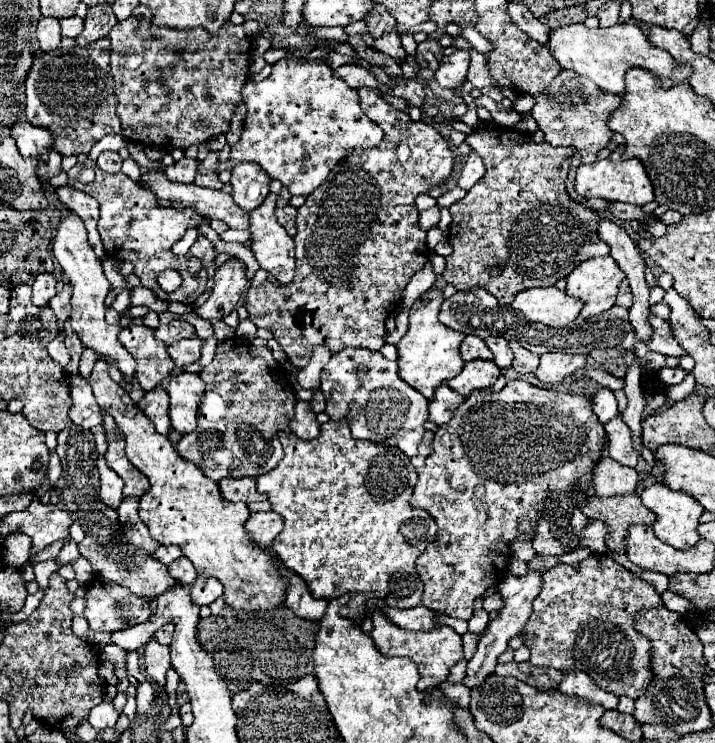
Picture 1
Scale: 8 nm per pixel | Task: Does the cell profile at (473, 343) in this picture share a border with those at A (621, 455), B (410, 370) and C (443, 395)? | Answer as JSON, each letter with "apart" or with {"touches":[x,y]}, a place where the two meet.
{"A":"apart","B":{"touches":[459,350]},"C":"apart"}

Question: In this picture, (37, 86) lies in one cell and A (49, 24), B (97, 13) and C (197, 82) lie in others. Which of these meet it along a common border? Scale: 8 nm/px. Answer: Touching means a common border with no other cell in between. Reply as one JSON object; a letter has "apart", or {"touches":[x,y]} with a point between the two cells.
{"A":{"touches":[51,50]},"B":{"touches":[92,41]},"C":{"touches":[112,85]}}

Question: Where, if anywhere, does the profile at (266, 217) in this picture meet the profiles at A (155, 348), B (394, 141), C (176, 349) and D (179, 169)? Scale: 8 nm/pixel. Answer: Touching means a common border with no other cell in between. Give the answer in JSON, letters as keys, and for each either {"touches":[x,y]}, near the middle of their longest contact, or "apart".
{"A":"apart","B":{"touches":[294,263]},"C":"apart","D":"apart"}

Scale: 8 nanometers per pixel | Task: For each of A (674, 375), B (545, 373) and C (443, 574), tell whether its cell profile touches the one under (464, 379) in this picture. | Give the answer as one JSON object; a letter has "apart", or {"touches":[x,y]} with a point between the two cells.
{"A":"apart","B":"apart","C":{"touches":[476,388]}}

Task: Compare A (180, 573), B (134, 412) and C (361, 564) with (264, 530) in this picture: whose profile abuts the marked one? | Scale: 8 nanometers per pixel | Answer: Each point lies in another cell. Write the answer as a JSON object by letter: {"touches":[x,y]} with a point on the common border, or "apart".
{"A":"apart","B":{"touches":[250,537]},"C":{"touches":[281,528]}}

